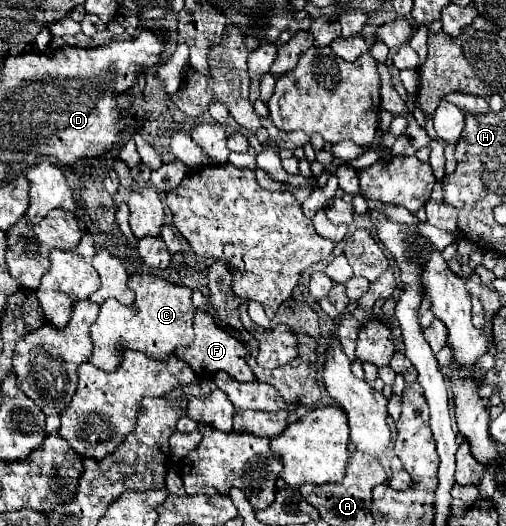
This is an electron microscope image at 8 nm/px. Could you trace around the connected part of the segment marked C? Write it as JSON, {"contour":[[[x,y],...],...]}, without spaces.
{"contour":[[[133,276],[129,280],[129,288],[135,292],[135,306],[137,306],[137,312],[133,308],[127,308],[123,304],[119,304],[117,300],[109,298],[107,302],[101,304],[101,310],[99,310],[99,316],[97,320],[93,322],[91,326],[91,338],[93,338],[93,354],[89,358],[89,362],[101,370],[107,370],[107,372],[115,372],[117,370],[117,356],[115,356],[115,350],[117,346],[121,348],[131,348],[131,350],[139,350],[155,360],[167,360],[171,354],[175,354],[177,348],[181,346],[191,346],[191,340],[195,338],[193,334],[193,302],[191,302],[191,290],[185,288],[185,286],[175,286],[175,284],[169,284],[161,278],[155,278],[155,276]]]}

